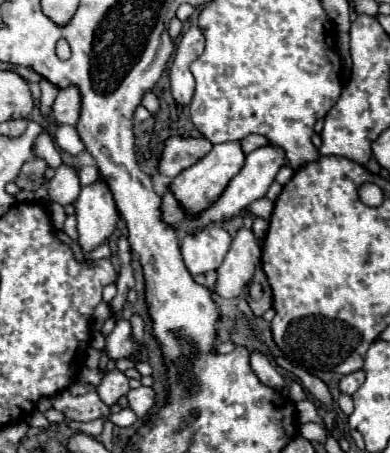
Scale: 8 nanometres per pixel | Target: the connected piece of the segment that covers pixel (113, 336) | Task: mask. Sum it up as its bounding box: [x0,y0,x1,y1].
[105,320,137,360]

